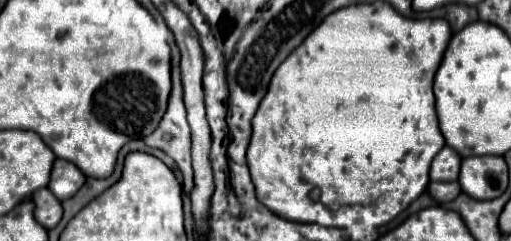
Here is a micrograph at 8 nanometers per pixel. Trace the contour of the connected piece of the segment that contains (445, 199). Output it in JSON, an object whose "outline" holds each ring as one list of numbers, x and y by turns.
{"outline":[[449,181,449,183,429,183,427,191,439,201,439,203,449,203,453,199,459,197,461,193,461,185,457,181]]}

